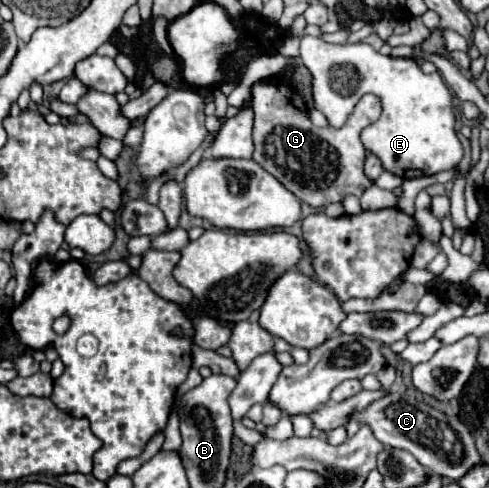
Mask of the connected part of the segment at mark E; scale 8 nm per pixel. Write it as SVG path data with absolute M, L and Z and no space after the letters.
M305 35L301 39L301 59L303 65L311 71L313 75L313 101L319 111L325 113L329 119L329 125L341 127L347 117L351 115L355 103L365 95L373 93L381 99L383 103L383 113L379 121L371 123L369 127L363 129L361 133L361 143L365 145L367 151L375 153L383 167L391 171L393 175L399 177L423 177L423 175L433 175L441 171L455 169L457 163L463 157L463 147L457 139L455 131L455 115L453 115L453 95L447 89L443 77L439 73L423 73L419 69L419 63L415 59L397 59L397 57L385 57L377 53L373 47L367 43L353 43L353 45L331 45L323 43L319 37Z

